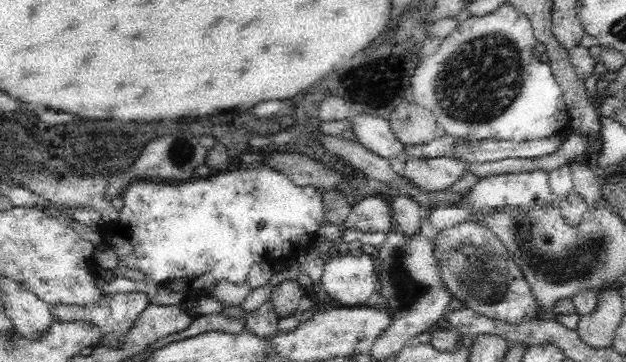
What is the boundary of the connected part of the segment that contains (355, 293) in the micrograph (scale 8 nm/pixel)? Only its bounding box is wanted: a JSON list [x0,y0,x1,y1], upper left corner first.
[319,253,375,307]

